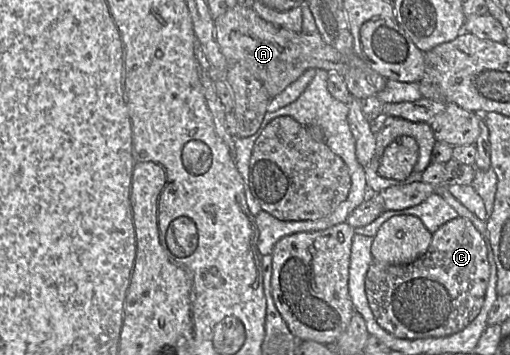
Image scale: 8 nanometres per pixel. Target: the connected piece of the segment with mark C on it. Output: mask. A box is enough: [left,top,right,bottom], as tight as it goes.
[365,216,490,339]

